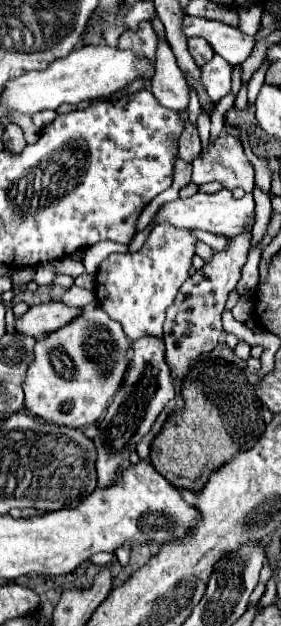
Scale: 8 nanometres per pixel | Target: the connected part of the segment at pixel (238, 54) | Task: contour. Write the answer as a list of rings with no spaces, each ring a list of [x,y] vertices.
[[[183,16],[181,22],[181,30],[187,38],[199,36],[205,38],[211,48],[225,58],[231,66],[243,62],[249,58],[255,40],[251,36],[245,36],[239,28],[235,26],[227,26],[215,20],[205,20],[205,18],[195,18],[195,16]]]

